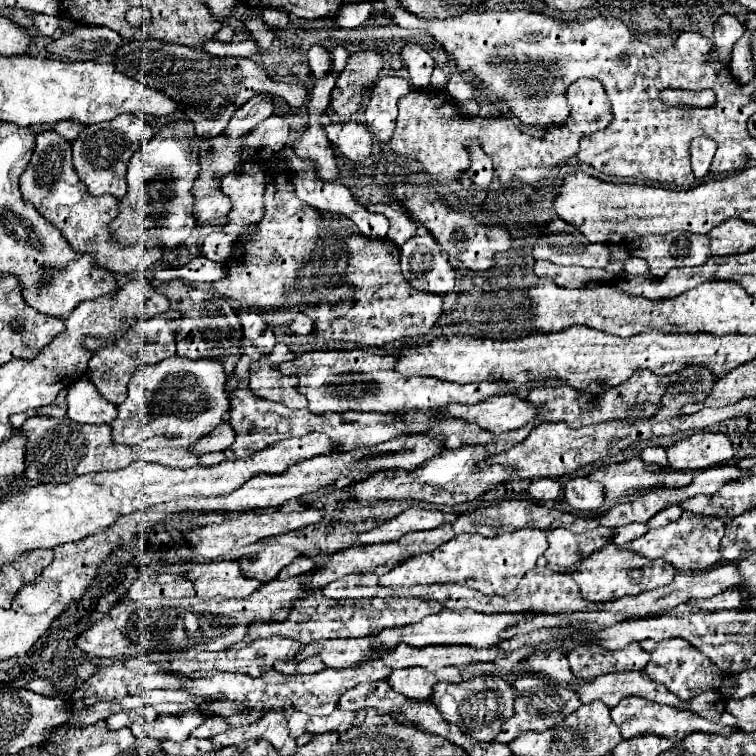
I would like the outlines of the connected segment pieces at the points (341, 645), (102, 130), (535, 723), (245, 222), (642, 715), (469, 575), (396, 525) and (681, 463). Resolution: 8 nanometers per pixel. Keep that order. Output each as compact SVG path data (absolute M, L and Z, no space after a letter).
M358 637L358 639L324 639L312 645L302 647L296 659L306 659L318 655L326 667L348 667L356 665L364 657L372 653L372 637Z
M120 115L114 121L88 125L80 131L78 139L72 141L72 157L74 169L80 181L86 185L90 195L112 195L122 199L126 195L126 167L130 157L154 137L152 127L142 121L138 115Z
M524 677L514 681L512 685L518 687L518 695L514 701L514 715L502 725L500 735L496 737L496 741L502 743L510 743L514 737L518 737L524 731L546 731L552 725L558 725L560 721L564 721L564 717L568 717L576 707L582 705L582 701L576 697L576 693L552 679L544 679L544 677Z
M228 173L220 179L220 187L224 195L228 195L232 209L226 215L228 223L222 227L224 233L238 235L240 229L254 225L264 215L264 177L262 183L254 175L246 173Z
M626 697L620 701L620 705L616 705L612 709L612 721L618 725L620 733L624 739L632 739L644 733L652 733L652 735L660 735L672 741L680 741L690 733L702 731L702 733L710 733L710 735L722 735L722 737L730 737L736 729L734 727L726 727L722 723L712 723L692 711L686 709L678 709L678 707L670 707L670 705L662 705L662 703L652 703L652 701L644 701L642 697Z
M520 529L504 533L500 537L482 537L476 533L460 533L452 541L440 545L432 553L420 553L408 557L404 565L396 565L392 573L380 577L380 585L402 589L426 583L458 583L472 587L486 595L508 595L516 589L518 581L528 573L540 555L548 549L546 531L542 529Z
M410 507L396 515L394 519L384 523L384 529L388 529L388 541L398 541L406 533L414 531L430 531L436 529L442 523L452 523L460 517L460 513L454 511L432 511L432 509L422 509L422 507Z
M694 433L666 447L672 471L698 471L732 459L732 443L724 433Z

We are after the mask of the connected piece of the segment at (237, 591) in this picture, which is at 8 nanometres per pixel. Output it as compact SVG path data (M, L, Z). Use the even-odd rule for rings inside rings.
M212 561L204 565L194 565L186 577L194 583L196 595L200 599L222 595L244 599L260 589L262 581L244 577L238 561Z

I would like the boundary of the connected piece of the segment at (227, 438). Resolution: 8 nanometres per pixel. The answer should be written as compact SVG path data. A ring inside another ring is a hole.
M220 423L212 433L208 433L206 437L202 437L196 445L190 447L190 451L204 455L210 451L224 451L234 443L234 429L228 423Z

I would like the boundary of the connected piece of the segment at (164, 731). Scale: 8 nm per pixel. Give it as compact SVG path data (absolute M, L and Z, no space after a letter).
M186 711L180 715L158 715L152 723L134 723L130 729L136 737L154 737L160 741L186 741L190 733L206 719L208 717L200 717L200 713L196 711Z

